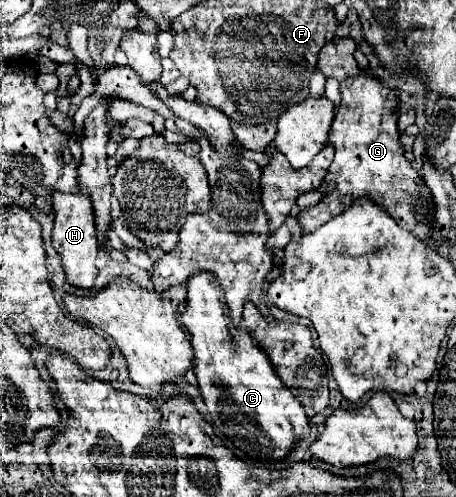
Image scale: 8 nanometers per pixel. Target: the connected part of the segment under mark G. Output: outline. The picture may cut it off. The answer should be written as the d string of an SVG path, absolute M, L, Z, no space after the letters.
M360 71L356 79L346 79L340 85L340 91L342 105L336 111L328 137L328 143L336 153L324 177L324 183L332 181L334 189L326 191L318 205L302 209L302 213L298 215L302 233L312 233L312 229L318 229L332 217L344 213L344 209L348 209L352 201L368 197L370 201L376 201L376 205L386 209L398 225L404 225L404 229L412 231L414 237L428 243L432 239L436 209L430 189L406 161L404 149L398 141L400 133L396 127L396 93L366 71Z

